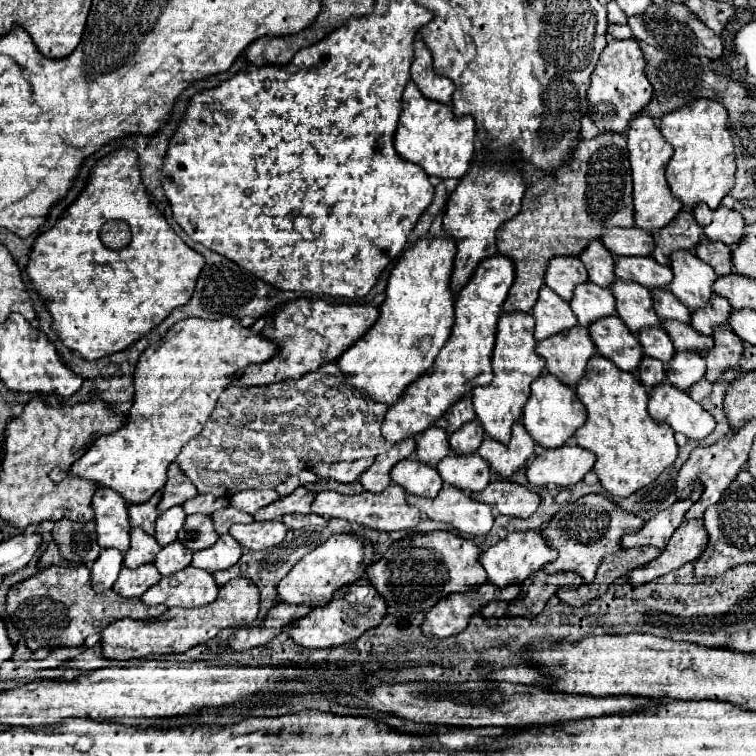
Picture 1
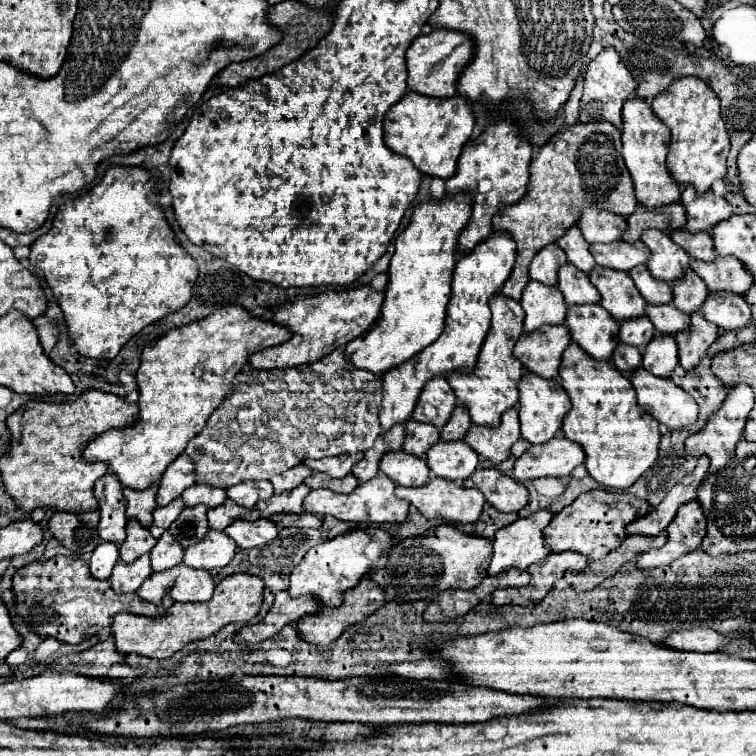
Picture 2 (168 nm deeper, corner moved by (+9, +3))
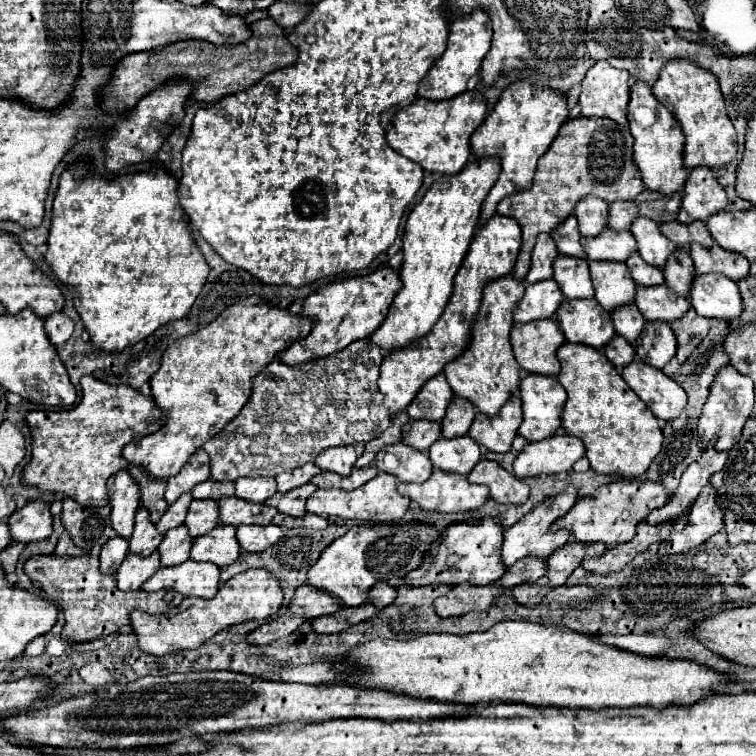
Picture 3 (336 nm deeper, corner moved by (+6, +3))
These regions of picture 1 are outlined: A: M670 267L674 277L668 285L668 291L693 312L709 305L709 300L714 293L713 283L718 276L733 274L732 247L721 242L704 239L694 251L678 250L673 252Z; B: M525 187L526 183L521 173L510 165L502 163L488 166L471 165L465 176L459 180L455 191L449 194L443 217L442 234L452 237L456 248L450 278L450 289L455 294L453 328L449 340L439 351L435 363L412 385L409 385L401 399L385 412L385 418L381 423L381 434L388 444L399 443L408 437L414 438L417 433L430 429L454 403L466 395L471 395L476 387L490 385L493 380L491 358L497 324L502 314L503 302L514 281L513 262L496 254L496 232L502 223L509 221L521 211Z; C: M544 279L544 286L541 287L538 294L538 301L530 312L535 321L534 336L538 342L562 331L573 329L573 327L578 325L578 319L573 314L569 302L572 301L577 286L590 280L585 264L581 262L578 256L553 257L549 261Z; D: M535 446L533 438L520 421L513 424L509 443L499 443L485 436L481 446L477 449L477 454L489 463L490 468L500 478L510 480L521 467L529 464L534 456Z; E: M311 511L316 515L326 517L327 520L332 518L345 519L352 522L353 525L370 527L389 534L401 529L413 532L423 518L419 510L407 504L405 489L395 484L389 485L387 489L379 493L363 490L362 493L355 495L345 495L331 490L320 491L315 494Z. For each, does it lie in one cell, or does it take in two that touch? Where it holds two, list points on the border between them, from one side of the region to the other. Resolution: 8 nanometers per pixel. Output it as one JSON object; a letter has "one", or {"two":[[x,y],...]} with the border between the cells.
{"A":{"two":[[694,251],[714,270],[717,276]]},"B":{"two":[[496,254],[485,258],[474,269],[466,283],[455,295]]},"C":{"two":[[544,286],[547,285],[568,302]]},"D":"one","E":"one"}

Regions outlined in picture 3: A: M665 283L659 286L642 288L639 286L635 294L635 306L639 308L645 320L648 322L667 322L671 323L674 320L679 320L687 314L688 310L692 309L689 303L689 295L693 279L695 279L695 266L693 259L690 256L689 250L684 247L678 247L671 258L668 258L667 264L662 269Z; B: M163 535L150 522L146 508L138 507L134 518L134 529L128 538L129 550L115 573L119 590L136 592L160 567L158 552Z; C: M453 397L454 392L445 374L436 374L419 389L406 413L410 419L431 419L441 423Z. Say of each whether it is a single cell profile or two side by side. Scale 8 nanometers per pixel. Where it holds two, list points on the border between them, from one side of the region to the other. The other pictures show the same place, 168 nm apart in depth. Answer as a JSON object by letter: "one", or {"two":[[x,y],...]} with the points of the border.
{"A":{"two":[[665,285],[668,285],[676,293],[688,299]]},"B":{"two":[[157,551],[155,550],[148,555],[128,553]]},"C":"one"}

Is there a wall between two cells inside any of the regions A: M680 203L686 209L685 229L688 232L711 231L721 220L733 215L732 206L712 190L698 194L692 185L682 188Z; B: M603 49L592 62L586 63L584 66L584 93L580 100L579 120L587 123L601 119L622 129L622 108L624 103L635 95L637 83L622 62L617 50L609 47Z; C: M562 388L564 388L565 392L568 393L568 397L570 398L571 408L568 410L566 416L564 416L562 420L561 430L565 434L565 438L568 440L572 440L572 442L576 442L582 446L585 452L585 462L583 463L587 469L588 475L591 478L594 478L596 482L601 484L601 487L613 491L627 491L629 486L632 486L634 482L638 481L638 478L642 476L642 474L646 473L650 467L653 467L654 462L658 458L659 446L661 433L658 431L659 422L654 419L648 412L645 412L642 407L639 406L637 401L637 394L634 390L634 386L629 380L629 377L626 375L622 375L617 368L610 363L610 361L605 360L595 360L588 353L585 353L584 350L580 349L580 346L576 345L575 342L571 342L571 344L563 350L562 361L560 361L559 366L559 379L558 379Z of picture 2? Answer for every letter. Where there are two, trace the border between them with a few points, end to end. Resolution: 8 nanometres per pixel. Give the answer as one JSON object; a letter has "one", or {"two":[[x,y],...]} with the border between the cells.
{"A":"one","B":"one","C":"one"}

